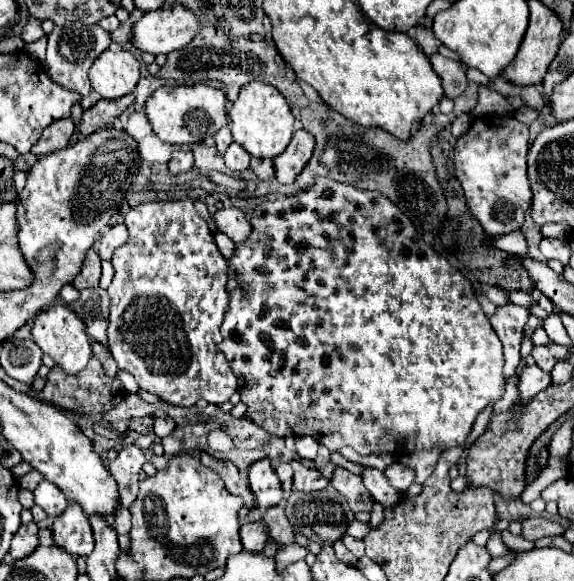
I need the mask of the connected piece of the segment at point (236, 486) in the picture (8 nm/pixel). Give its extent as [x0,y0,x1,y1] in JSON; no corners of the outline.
[200,453,256,511]

